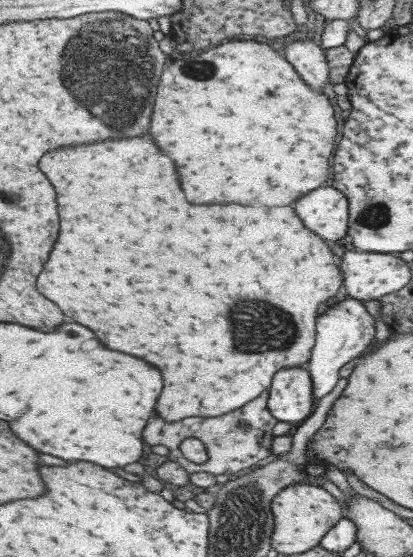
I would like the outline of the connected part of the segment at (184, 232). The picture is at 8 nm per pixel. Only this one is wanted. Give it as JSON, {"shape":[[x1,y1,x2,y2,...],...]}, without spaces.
{"shape":[[146,137,104,141,82,147,68,147,52,151,42,159,42,171,58,187,58,203,62,211,62,235,52,251,46,271,38,279,38,289,42,295,52,299,74,317,76,323,94,327,98,337,114,351,130,351,130,355,142,355,148,363,154,363,166,375,166,391,158,403,158,413,166,421,180,421,186,417,218,417,244,407,246,403,258,399,273,387,274,375,288,367,304,367,312,359,312,349,316,347,316,321,320,311,334,305,338,291,344,285,340,267,334,261,334,253,328,243,304,227,300,217,292,207,242,207,242,205,192,205,186,201,180,187,180,177,176,165,166,157,160,147]]}

